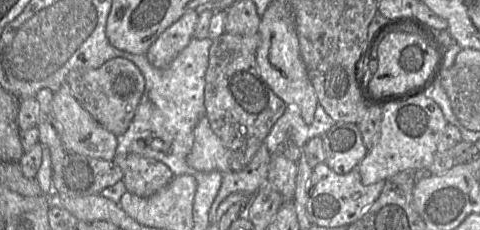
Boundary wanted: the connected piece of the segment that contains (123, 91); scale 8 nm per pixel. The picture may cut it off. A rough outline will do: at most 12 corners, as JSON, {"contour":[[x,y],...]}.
{"contour":[[121,57],[72,70],[80,105],[115,136],[128,129],[145,89]]}

